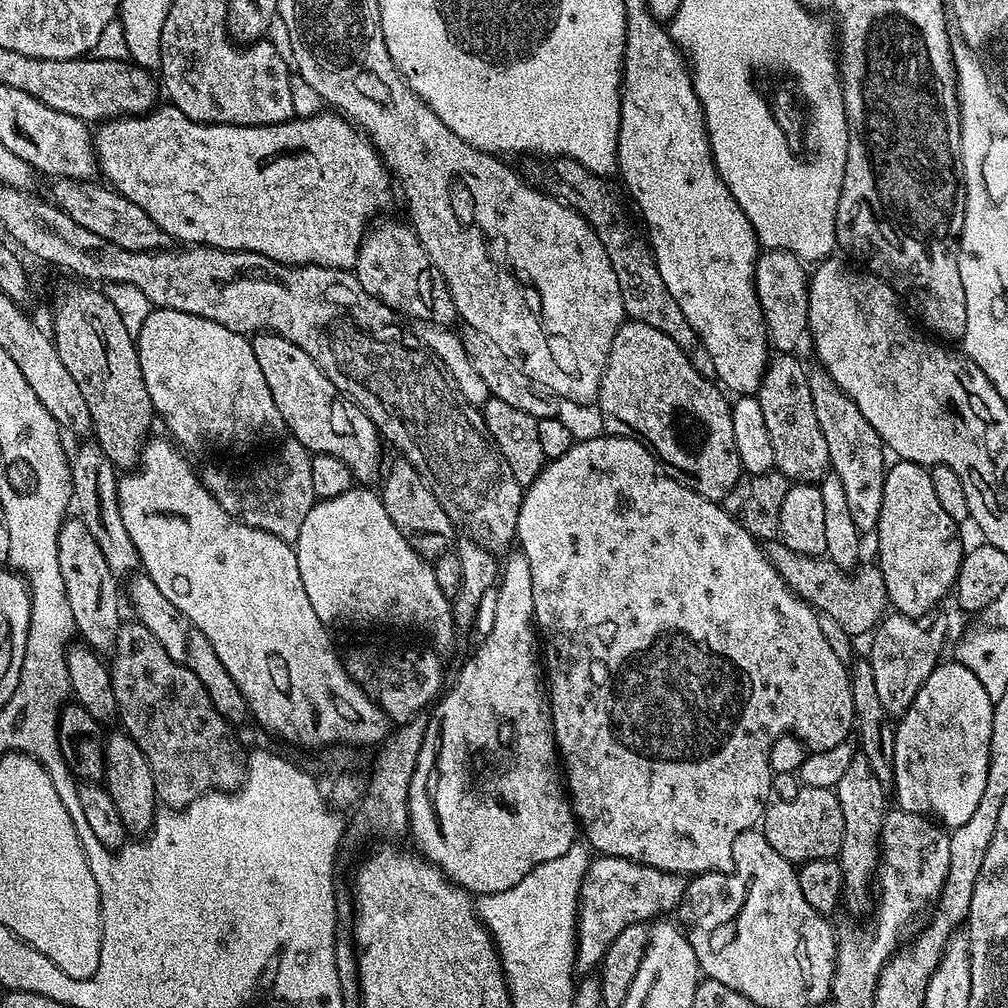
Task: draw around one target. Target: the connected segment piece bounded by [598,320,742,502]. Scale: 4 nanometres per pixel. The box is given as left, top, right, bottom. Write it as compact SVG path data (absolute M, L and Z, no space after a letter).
M637 320L621 324L618 334L614 334L614 342L610 346L608 361L600 379L599 408L600 420L604 423L603 431L607 435L625 436L639 444L648 445L670 478L702 494L702 498L723 502L726 494L730 494L730 490L734 490L740 481L742 469L738 446L734 446L729 397L719 383L698 374L698 370L690 366L686 354L682 354L682 350L678 350L678 346L674 346L674 342L670 342L662 330L654 330L654 326L646 326Z

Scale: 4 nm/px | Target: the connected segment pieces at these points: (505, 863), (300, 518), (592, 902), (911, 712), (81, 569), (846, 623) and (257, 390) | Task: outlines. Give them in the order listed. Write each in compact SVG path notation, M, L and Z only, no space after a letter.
M512 551L508 561L506 559L503 561L498 587L494 592L496 605L492 608L492 629L485 634L480 649L461 666L452 689L450 684L447 691L439 697L435 705L436 713L431 713L428 733L418 754L418 766L414 766L414 774L410 778L408 795L408 826L415 851L444 871L444 875L453 884L469 894L482 896L498 890L510 890L510 886L518 886L518 882L522 882L522 878L526 878L530 870L534 870L542 862L550 862L550 858L558 858L566 854L566 850L570 850L570 846L578 840L578 821L572 810L572 801L566 791L565 781L562 779L562 761L560 753L556 751L556 735L552 725L552 706L548 702L546 684L542 679L542 660L538 655L538 632L534 627L534 594L530 582L530 562L526 562L523 552Z
M291 438L285 440L285 444L269 460L262 461L253 472L235 476L224 468L201 467L198 475L222 510L242 520L246 526L266 530L266 534L274 534L274 538L282 538L287 544L295 545L302 522L306 522L306 514L310 514L318 498L314 494L314 481L310 475L313 453L302 446L302 442Z
M597 855L589 863L584 881L580 883L580 901L576 907L576 967L575 971L580 974L588 972L597 967L604 952L612 945L614 938L626 930L626 926L634 926L641 922L652 922L657 918L667 917L668 912L672 912L681 907L684 902L684 895L688 889L688 880L676 872L658 870L654 866L639 864L626 858L617 856Z
M955 662L937 664L936 669L930 674L930 678L926 678L926 682L918 690L918 694L912 705L906 710L906 714L899 717L898 723L895 725L896 737L894 738L894 762L892 763L894 766L892 785L894 793L896 792L895 807L919 816L927 816L948 830L962 826L962 822L967 822L974 815L974 809L978 807L978 802L982 799L982 790L986 787L986 770L990 766L990 730L992 729L993 703L994 701L986 694L986 690L982 690L982 682L978 682L978 678L974 678L974 674L970 674L970 670L966 670L966 666Z
M79 518L65 519L60 528L58 567L62 570L62 582L66 582L66 598L70 598L70 614L74 614L79 639L96 653L111 653L116 647L122 623L122 588L116 585L119 584L118 578L110 570L102 550L98 548L98 542L94 542L90 530L86 530L83 520Z
M779 538L767 541L763 549L774 570L778 570L778 574L786 582L790 591L812 605L817 613L830 614L849 636L859 638L863 632L871 633L884 619L889 602L886 582L879 567L860 566L849 574L845 569L837 566L833 560L815 556L799 556Z
M153 307L134 339L142 366L142 382L146 382L153 413L164 416L167 435L177 445L188 449L203 444L248 444L255 436L276 436L285 431L282 414L274 406L274 394L266 386L258 358L254 358L251 339L245 333L226 330L218 322L182 310Z

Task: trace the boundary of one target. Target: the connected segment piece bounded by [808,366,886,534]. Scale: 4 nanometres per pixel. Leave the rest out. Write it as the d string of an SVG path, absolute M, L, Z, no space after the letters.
M816 366L809 371L808 385L814 398L814 415L817 416L818 426L822 426L822 434L826 438L830 471L838 474L838 479L842 481L854 526L862 534L875 533L878 514L882 514L882 486L886 471L884 443L878 438L878 430L874 430L874 426L870 426L866 418L862 418L858 406L823 368Z

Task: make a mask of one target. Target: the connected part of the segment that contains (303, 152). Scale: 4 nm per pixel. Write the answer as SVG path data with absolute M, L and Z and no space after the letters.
M157 106L142 116L121 116L103 121L97 127L100 129L95 129L94 147L96 162L102 176L104 172L103 179L130 202L142 206L142 210L146 210L146 214L154 218L156 225L168 237L173 241L181 240L179 243L184 246L207 246L231 252L253 252L283 264L313 264L323 268L355 269L364 233L377 217L384 214L379 212L386 211L392 204L394 177L388 171L378 150L372 145L372 141L352 121L335 110L322 110L317 116L293 118L282 124L198 124L186 114L182 114L182 110L174 106L167 107Z

